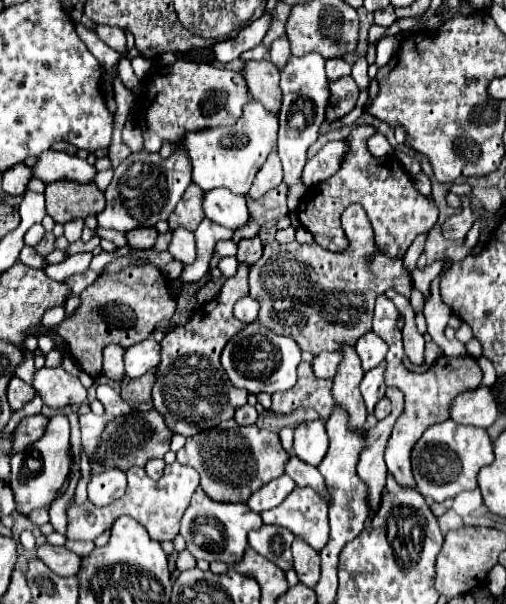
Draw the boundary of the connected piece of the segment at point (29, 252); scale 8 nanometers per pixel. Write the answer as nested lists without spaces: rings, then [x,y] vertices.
[[[25,246],[25,248],[21,250],[21,254],[19,254],[19,260],[21,260],[23,264],[31,266],[31,268],[41,268],[41,270],[43,270],[43,268],[47,266],[47,260],[45,260],[43,256],[39,256],[33,246]]]

